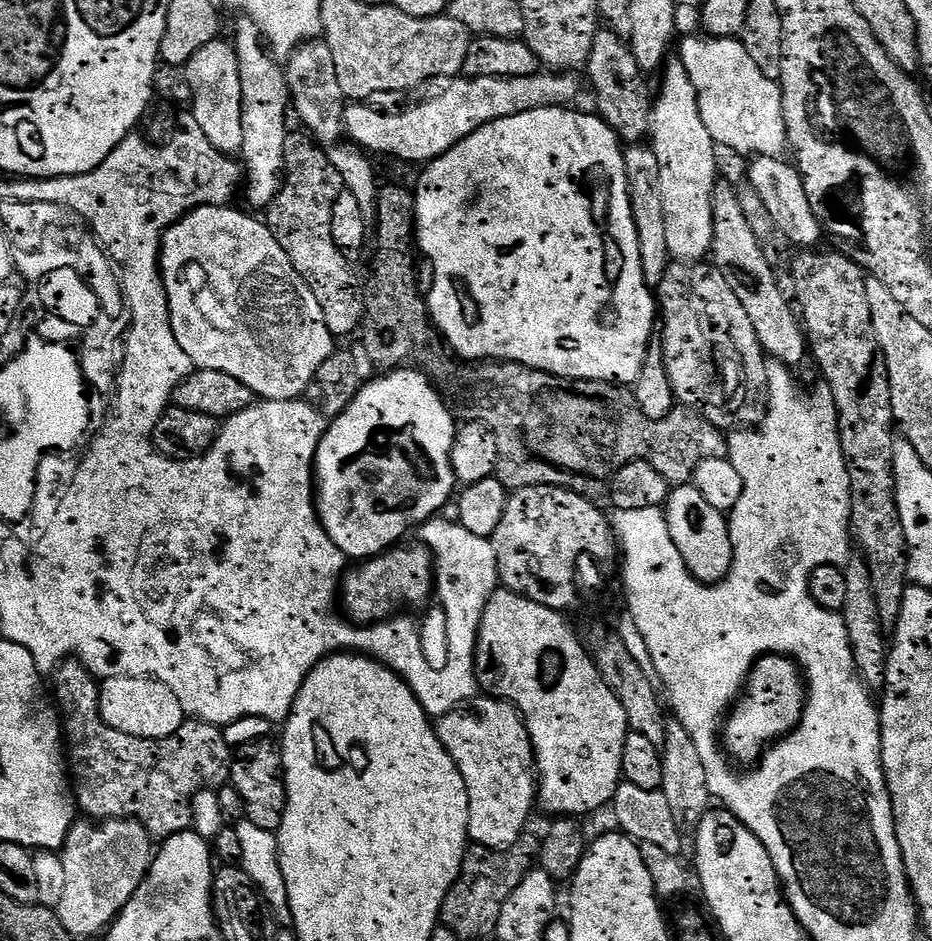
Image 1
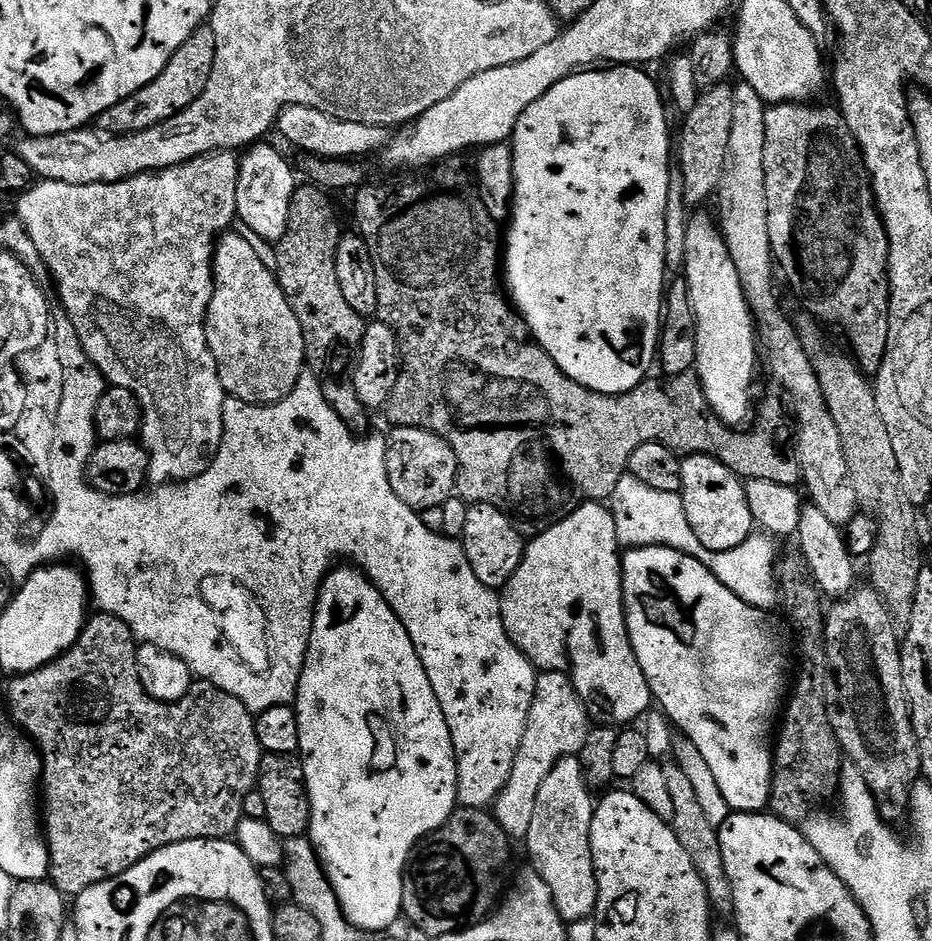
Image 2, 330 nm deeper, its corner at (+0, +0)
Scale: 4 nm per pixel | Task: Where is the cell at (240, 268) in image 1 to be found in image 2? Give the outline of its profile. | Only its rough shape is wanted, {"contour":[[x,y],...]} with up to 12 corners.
{"contour":[[221,235],[206,322],[229,397],[277,404],[302,326],[247,235]]}

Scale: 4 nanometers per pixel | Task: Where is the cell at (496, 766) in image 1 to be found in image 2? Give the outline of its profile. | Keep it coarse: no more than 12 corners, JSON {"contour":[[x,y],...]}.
{"contour":[[541,671],[514,770],[494,805],[523,841],[538,790],[579,757],[587,708],[567,672]]}

